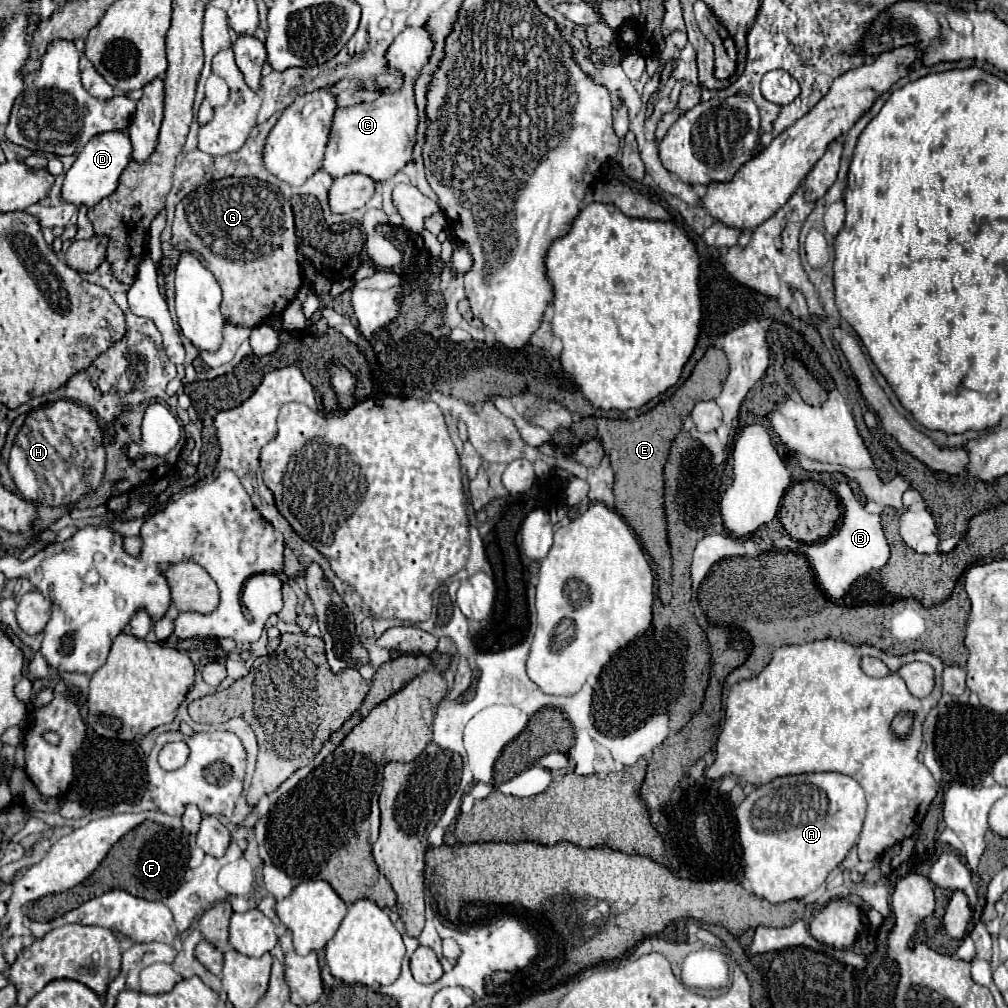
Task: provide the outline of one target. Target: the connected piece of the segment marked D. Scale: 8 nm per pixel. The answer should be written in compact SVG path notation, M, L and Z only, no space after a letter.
M102 132L94 136L78 154L74 160L72 168L64 174L64 184L62 184L62 198L70 204L76 206L96 206L102 198L110 196L118 188L118 178L126 164L132 158L132 142L130 136L124 132Z

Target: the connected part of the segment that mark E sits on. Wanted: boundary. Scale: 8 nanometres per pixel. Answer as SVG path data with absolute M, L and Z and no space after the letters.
M708 348L702 360L694 366L690 378L674 392L674 396L660 402L646 414L634 420L606 420L598 418L598 436L612 462L616 476L614 496L618 514L630 524L630 528L640 538L646 552L652 556L658 574L658 598L668 604L672 598L672 576L670 576L670 546L666 538L666 516L664 516L664 478L662 468L668 458L668 450L682 428L682 420L692 412L694 404L700 400L714 400L722 392L722 382L728 374L726 354L720 348Z

